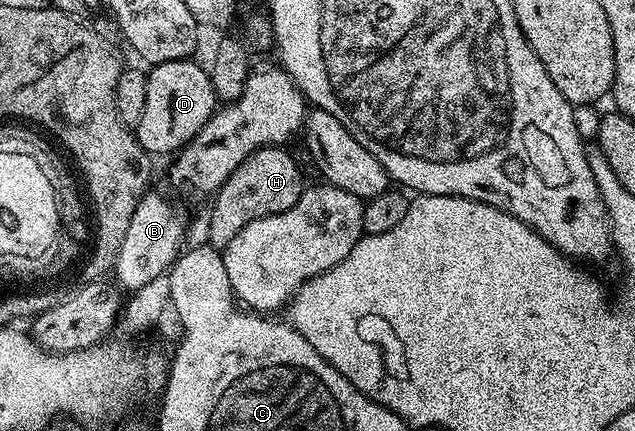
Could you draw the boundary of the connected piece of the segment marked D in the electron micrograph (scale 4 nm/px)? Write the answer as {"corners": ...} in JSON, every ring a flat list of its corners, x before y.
{"corners":[[186,59,183,61,164,61,161,65,152,66,147,73,147,103,143,103,143,115,135,126,137,142,142,145,145,152,150,155,156,153,176,154,185,148,189,141,203,126,207,119,211,119,219,102,208,72,196,65,196,60]]}

